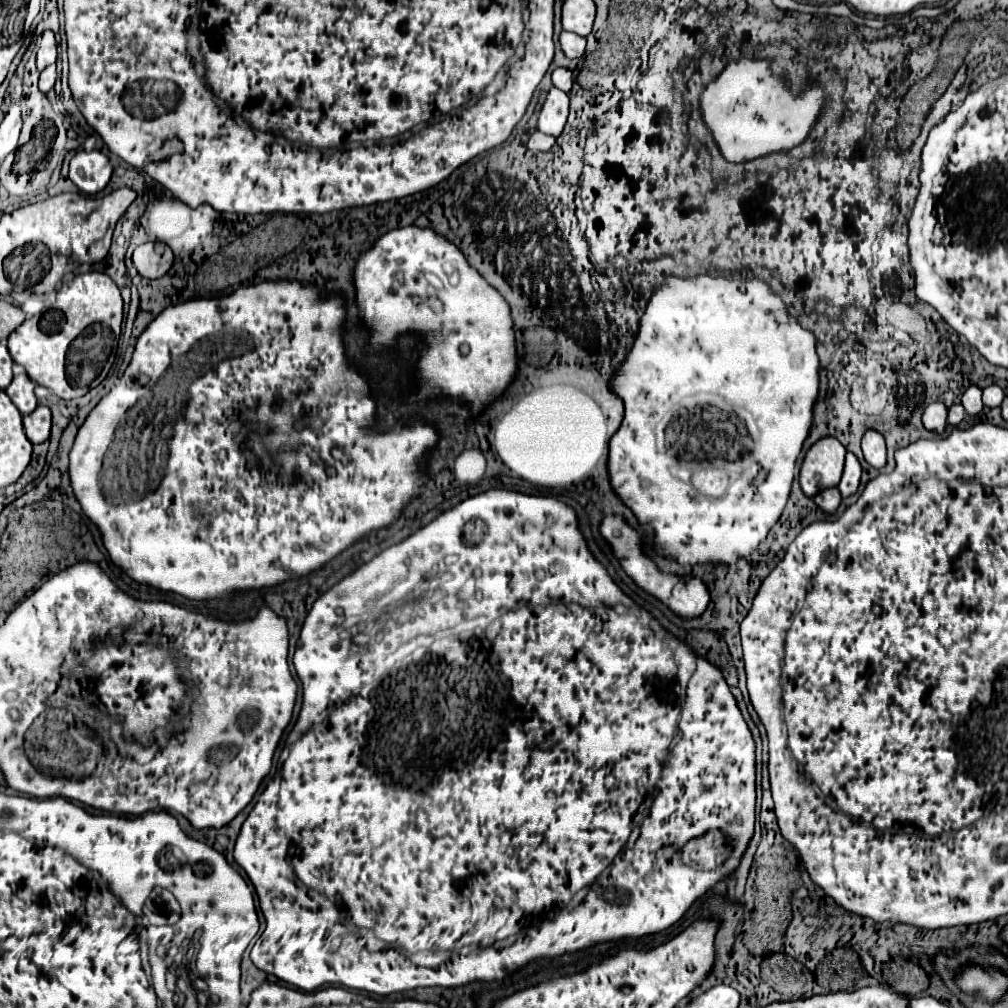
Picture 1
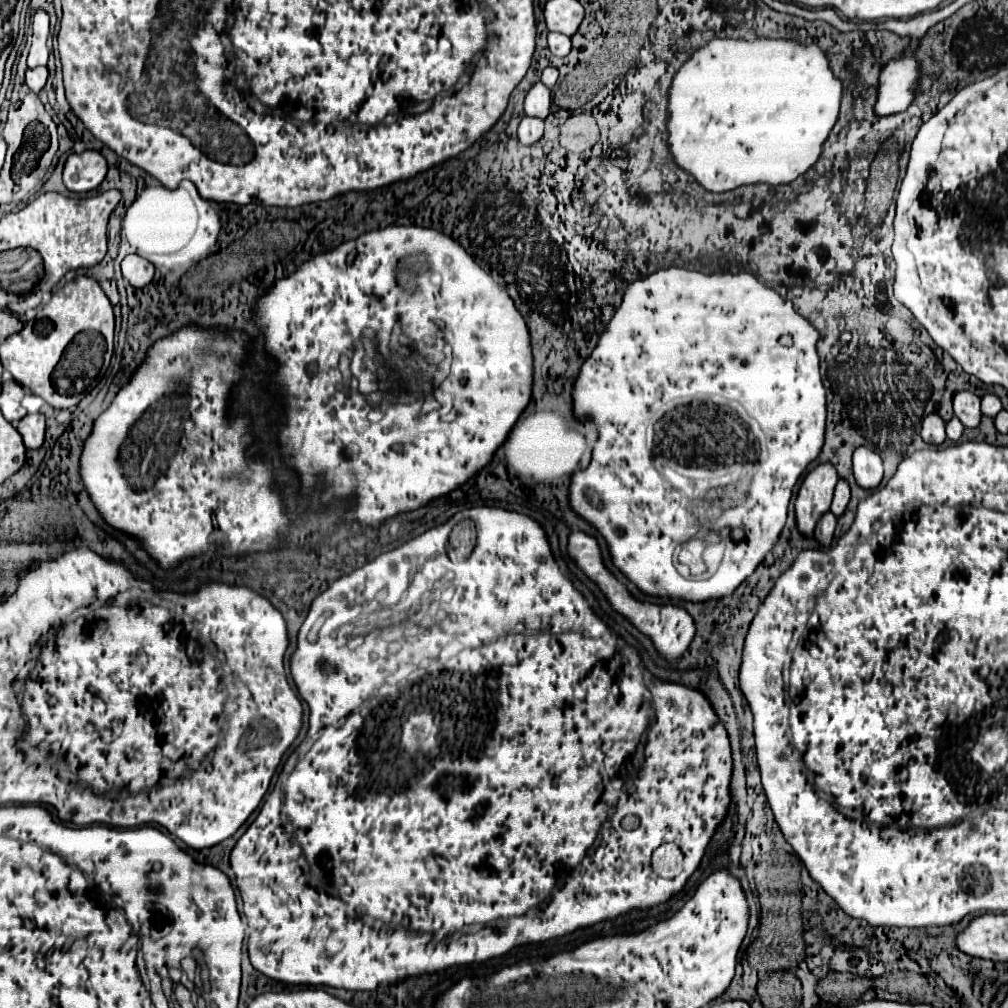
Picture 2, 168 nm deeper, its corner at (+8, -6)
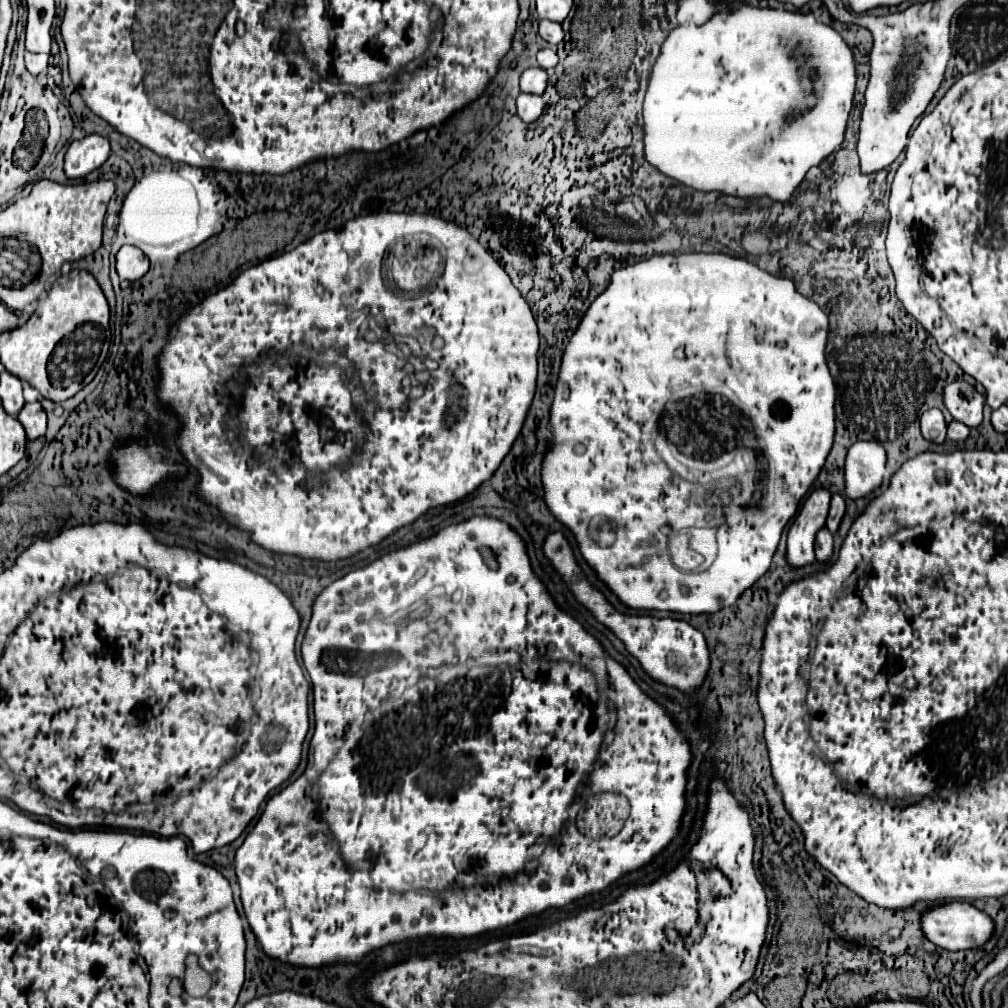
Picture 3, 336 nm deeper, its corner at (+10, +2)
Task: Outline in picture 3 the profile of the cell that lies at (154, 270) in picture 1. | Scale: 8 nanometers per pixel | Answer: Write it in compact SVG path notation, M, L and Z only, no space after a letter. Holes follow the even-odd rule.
M124 245L118 251L118 255L116 255L116 271L118 271L120 279L138 281L140 277L146 275L148 269L150 269L150 261L138 247Z

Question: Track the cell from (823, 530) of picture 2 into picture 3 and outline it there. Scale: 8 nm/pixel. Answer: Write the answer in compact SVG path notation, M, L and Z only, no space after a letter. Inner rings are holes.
M822 527L816 535L816 559L818 561L828 561L832 557L832 533Z

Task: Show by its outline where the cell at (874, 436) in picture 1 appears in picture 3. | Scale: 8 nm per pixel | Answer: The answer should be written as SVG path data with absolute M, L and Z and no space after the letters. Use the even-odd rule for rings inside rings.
M858 441L846 457L846 495L852 499L874 491L884 477L886 451L876 441Z

